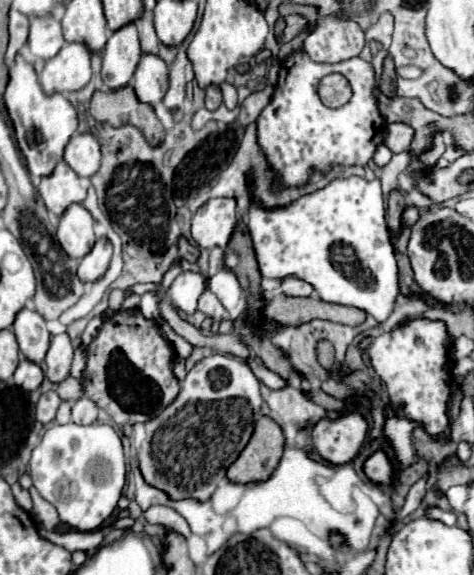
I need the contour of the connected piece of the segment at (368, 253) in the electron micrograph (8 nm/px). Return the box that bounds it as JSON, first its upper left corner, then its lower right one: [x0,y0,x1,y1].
[249,177,399,321]

